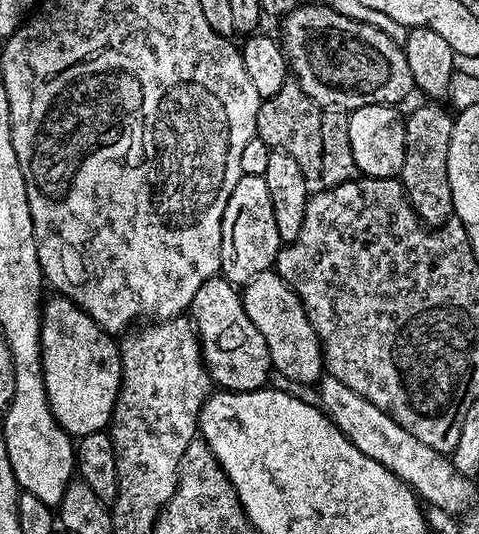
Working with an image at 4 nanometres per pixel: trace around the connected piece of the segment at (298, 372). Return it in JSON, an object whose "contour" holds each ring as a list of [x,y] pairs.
{"contour":[[[273,269],[260,272],[251,282],[241,287],[244,312],[248,312],[248,320],[260,328],[264,340],[268,344],[270,353],[270,365],[275,371],[282,373],[290,381],[298,381],[303,384],[314,384],[323,377],[324,363],[322,361],[322,343],[318,341],[316,332],[306,315],[306,309],[302,307],[302,299],[296,296],[296,292]]]}

